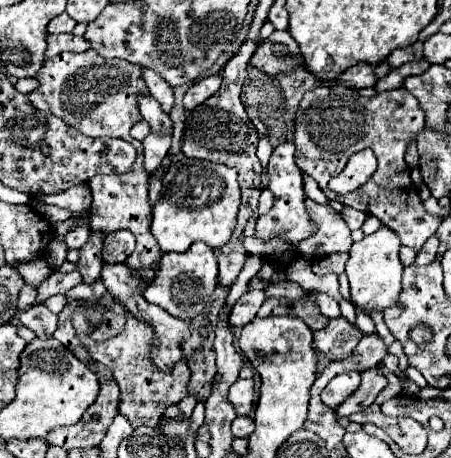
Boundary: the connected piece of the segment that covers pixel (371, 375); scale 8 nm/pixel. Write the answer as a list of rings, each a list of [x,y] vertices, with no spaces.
[[[373,367],[365,373],[361,373],[361,387],[359,391],[355,391],[355,395],[351,395],[339,409],[337,409],[337,417],[349,417],[351,413],[359,413],[363,409],[367,409],[375,397],[383,391],[383,387],[387,385],[387,377],[381,373],[379,367]]]

